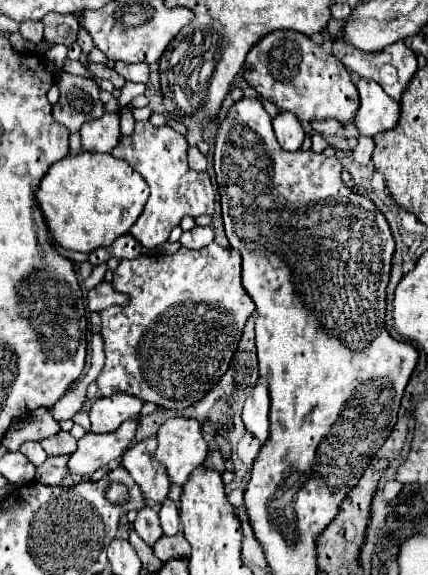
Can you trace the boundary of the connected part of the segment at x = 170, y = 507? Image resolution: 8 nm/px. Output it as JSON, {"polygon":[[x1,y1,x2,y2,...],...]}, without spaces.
{"polygon":[[166,498,166,500,160,504,158,516,160,516,160,526,162,526,162,530,164,530,166,536,174,536,174,534,178,534,180,516,178,516,178,508,176,508,176,504,174,504,170,498]]}

